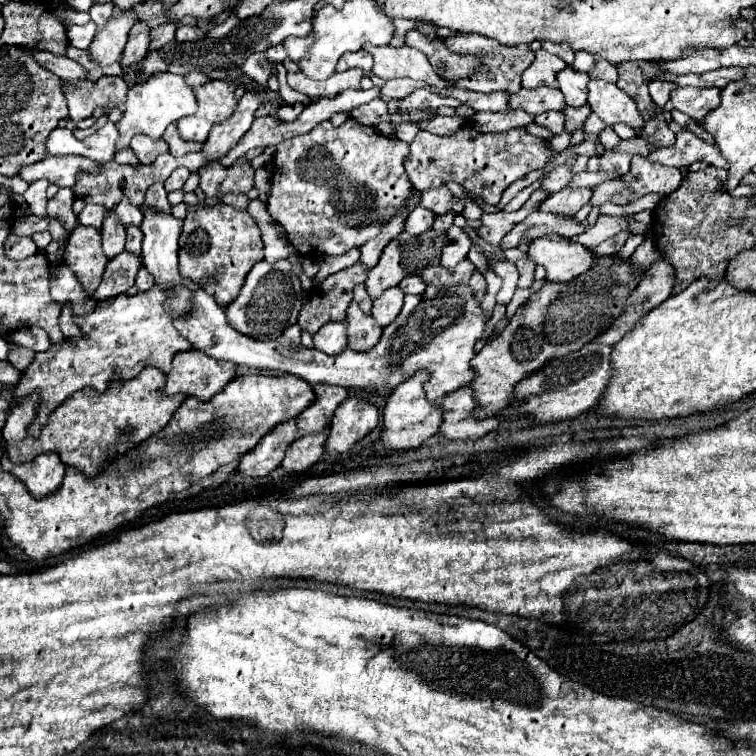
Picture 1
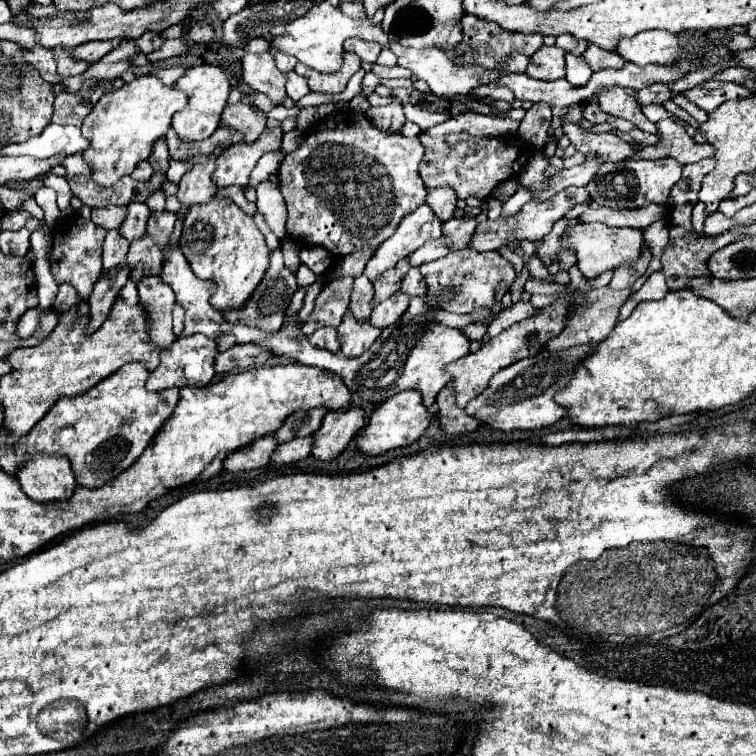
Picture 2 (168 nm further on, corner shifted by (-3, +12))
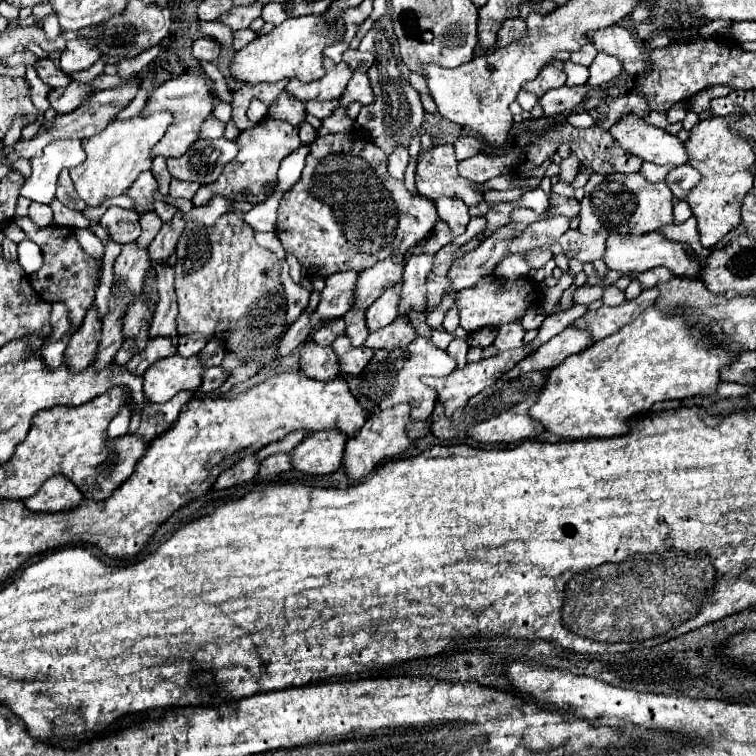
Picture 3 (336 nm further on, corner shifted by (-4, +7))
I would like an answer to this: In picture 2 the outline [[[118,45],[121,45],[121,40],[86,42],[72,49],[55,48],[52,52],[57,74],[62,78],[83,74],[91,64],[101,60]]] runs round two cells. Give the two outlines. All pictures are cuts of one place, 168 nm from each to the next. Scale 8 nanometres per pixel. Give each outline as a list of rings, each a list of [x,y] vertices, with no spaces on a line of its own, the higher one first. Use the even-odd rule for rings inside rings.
[[[121,40],[86,42],[70,49],[70,56],[74,57],[75,60],[91,65],[101,60],[102,56],[106,56],[109,52],[112,52],[118,45],[121,45]]]
[[[58,47],[53,49],[52,52],[57,66],[57,74],[62,78],[83,74],[90,66],[86,62],[78,61],[71,57],[70,49]]]

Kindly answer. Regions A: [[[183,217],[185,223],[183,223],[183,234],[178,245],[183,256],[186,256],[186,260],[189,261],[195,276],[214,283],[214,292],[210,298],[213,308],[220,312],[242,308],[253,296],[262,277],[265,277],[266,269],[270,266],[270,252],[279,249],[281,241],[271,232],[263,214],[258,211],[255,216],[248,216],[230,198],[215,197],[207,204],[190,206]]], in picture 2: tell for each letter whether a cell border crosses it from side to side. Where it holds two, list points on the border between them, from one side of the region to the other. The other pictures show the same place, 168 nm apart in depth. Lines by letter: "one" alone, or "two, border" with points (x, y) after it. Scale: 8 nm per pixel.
A: two, border (253, 217), (252, 220), (263, 236), (264, 243), (271, 250)

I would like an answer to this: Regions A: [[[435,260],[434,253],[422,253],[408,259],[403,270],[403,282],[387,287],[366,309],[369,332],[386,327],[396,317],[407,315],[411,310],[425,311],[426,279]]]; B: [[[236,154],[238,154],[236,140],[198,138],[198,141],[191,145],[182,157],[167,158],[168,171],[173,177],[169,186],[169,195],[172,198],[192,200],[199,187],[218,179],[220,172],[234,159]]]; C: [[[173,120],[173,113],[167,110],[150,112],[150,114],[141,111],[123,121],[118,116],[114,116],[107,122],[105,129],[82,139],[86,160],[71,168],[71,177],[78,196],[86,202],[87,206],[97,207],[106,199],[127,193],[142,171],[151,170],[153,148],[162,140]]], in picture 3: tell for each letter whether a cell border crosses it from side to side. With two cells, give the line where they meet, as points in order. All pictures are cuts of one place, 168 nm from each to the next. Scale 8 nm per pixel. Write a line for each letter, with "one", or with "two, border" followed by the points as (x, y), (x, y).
A: two, border (403, 282), (397, 306), (399, 315)
B: two, border (173, 178), (195, 181), (200, 186)
C: one

